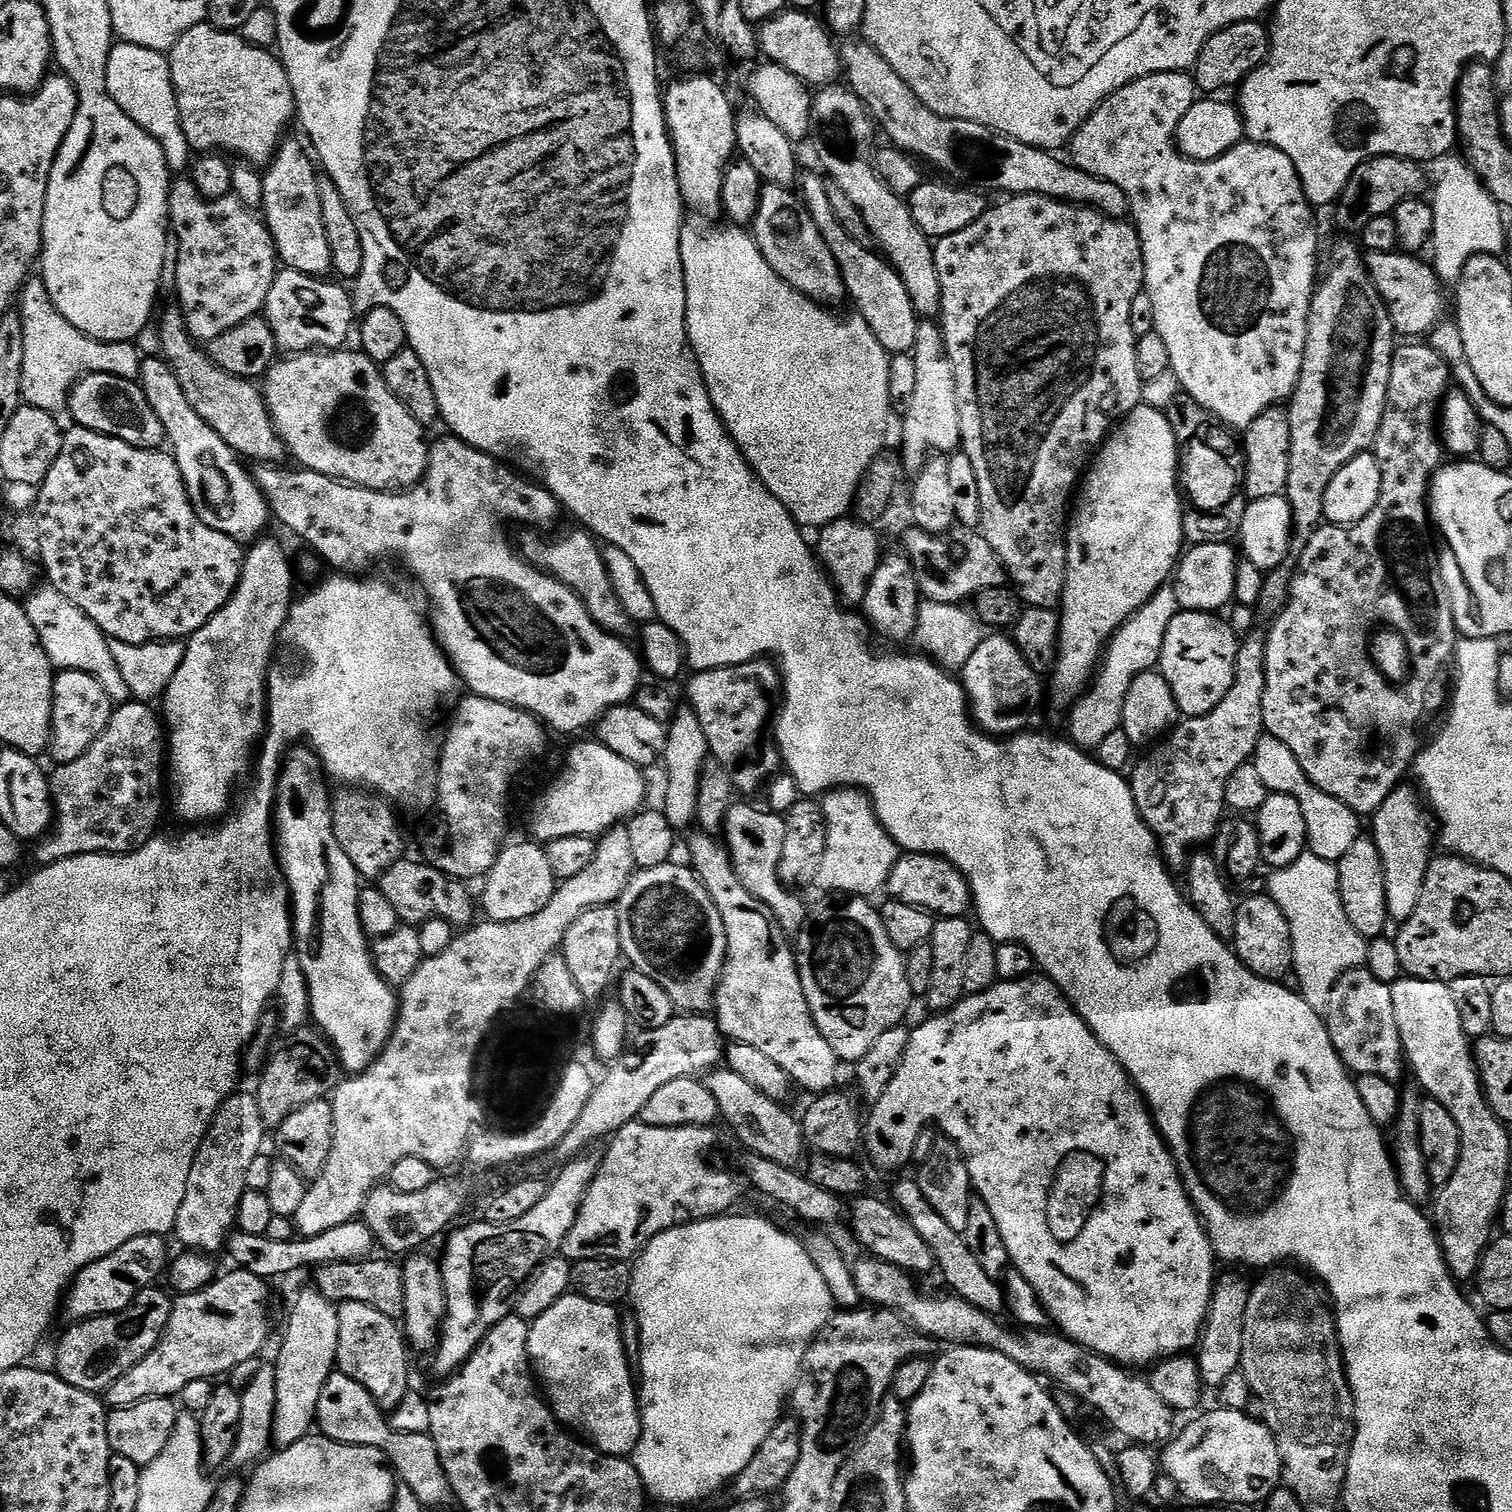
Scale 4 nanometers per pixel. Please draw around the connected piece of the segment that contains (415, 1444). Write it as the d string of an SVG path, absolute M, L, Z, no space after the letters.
M333 1370L326 1386L322 1386L315 1427L319 1435L339 1444L380 1449L390 1461L390 1466L396 1471L398 1479L410 1486L410 1490L425 1509L432 1510L450 1500L448 1479L438 1458L438 1446L434 1446L431 1436L427 1432L393 1432L385 1409L378 1406L370 1390L366 1390L362 1382L354 1382L344 1372Z

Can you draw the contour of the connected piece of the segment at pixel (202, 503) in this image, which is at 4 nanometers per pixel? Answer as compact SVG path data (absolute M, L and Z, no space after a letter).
M158 356L145 357L140 364L138 383L162 422L196 516L206 526L234 537L242 544L255 543L265 533L272 515L251 471L244 468L239 456L218 437L217 432L199 418L166 360Z

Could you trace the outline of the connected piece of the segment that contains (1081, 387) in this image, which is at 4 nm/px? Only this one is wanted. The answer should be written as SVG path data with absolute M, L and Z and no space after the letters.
M1012 194L1001 200L1004 200L1001 204L996 204L993 208L991 205L978 219L970 222L970 226L966 226L966 230L958 230L958 234L950 234L946 238L935 241L937 280L941 290L938 323L941 332L944 333L948 361L954 370L954 394L958 404L958 426L960 427L962 450L970 458L970 463L974 465L974 474L978 478L978 495L982 498L979 531L986 538L986 542L990 542L990 546L994 546L994 554L998 554L998 558L1003 562L1007 579L1011 581L1016 591L1020 593L1021 601L1030 608L1051 608L1056 610L1059 609L1060 600L1064 596L1064 583L1066 582L1066 570L1068 569L1068 546L1064 531L1066 528L1066 517L1070 512L1070 501L1073 499L1074 493L1081 483L1082 473L1085 471L1089 461L1093 459L1094 453L1108 439L1117 423L1142 403L1142 381L1138 374L1138 358L1136 357L1136 341L1138 338L1134 334L1134 330L1130 330L1130 302L1140 293L1144 286L1142 242L1140 241L1140 235L1136 233L1135 224L1124 218L1108 216L1104 212L1097 210L1097 208L1090 208L1082 204L1067 204L1065 200L1055 200L1049 196L1039 196L1038 194L1026 194L1025 196Z

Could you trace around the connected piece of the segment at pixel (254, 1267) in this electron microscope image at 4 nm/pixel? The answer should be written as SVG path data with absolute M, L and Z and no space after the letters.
M357 1218L342 1226L334 1226L334 1230L326 1230L326 1234L279 1240L258 1234L246 1234L239 1230L233 1231L228 1238L226 1253L233 1265L247 1268L250 1274L258 1274L258 1278L275 1282L279 1276L288 1276L299 1268L311 1269L313 1266L329 1264L330 1262L346 1262L347 1260L366 1260L373 1255L372 1248L377 1247L374 1234L363 1219Z

